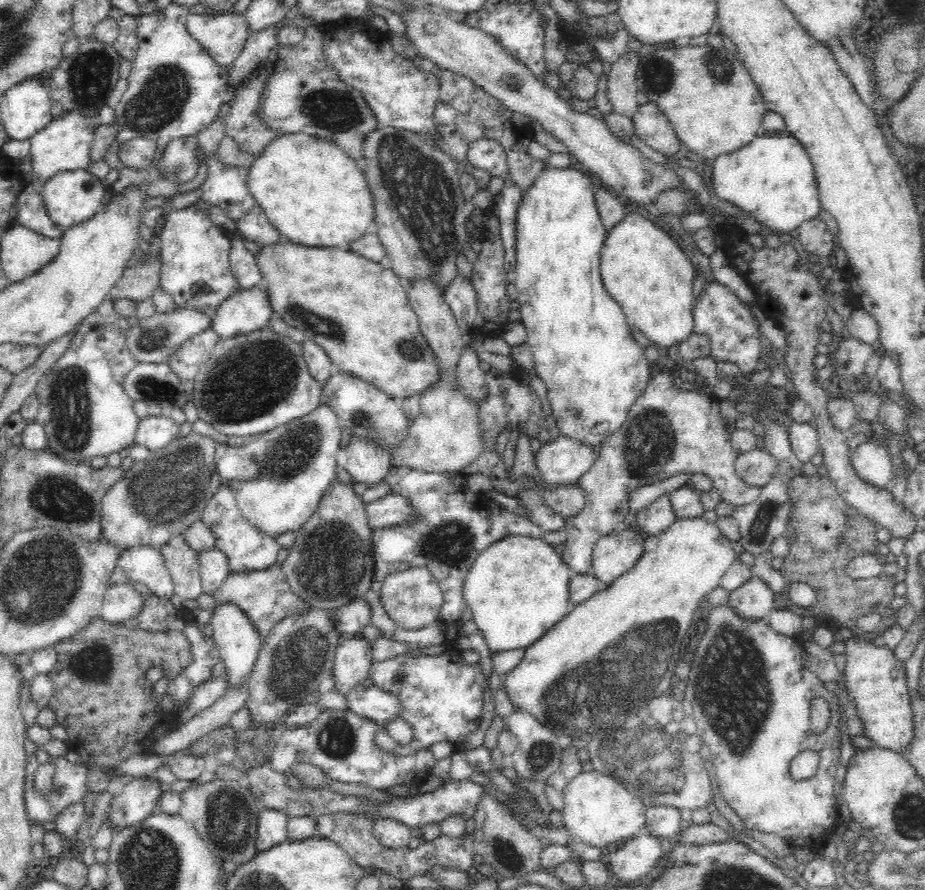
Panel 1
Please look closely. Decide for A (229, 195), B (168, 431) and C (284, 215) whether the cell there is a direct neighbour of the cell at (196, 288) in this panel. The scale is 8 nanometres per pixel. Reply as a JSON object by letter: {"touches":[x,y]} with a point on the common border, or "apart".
{"A":{"touches":[184,208]},"B":"apart","C":"apart"}

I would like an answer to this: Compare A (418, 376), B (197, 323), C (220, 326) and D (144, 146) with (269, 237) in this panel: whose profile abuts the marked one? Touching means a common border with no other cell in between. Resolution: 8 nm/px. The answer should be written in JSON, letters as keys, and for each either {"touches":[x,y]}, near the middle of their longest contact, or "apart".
{"A":{"touches":[273,244]},"B":"apart","C":"apart","D":"apart"}

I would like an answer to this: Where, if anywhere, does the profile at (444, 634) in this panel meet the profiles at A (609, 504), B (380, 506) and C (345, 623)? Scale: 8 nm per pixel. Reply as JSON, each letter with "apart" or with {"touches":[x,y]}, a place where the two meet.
{"A":{"touches":[566,538]},"B":{"touches":[402,520]},"C":{"touches":[369,606]}}

